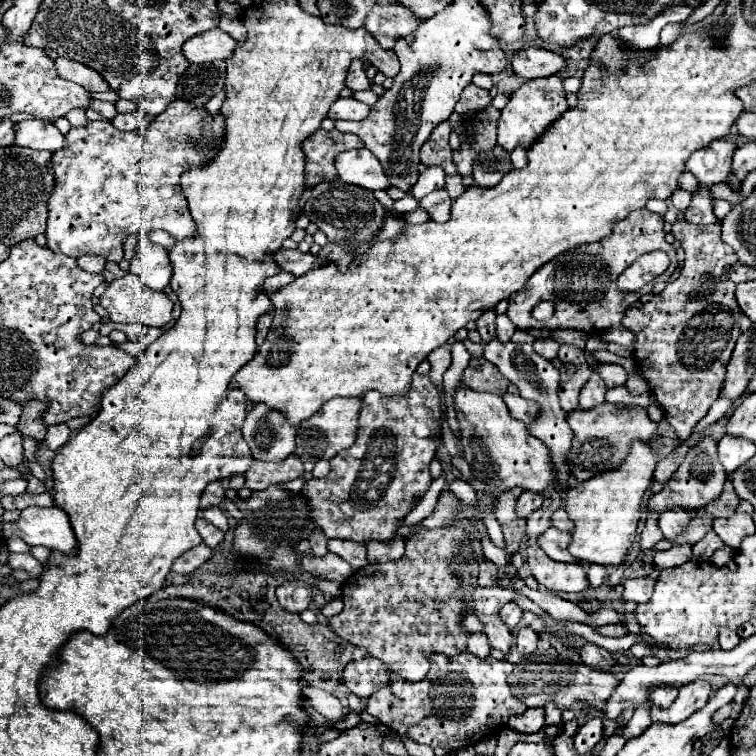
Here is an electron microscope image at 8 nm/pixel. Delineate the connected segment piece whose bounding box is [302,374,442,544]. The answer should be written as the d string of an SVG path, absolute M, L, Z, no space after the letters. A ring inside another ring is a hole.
M414 374L410 392L406 392L404 396L382 396L374 390L362 396L360 428L356 442L330 460L332 470L326 478L312 478L302 486L302 494L310 500L314 522L324 528L324 534L328 538L344 538L358 544L368 544L372 540L388 544L396 536L396 530L398 526L402 526L406 514L416 508L416 502L422 500L432 484L430 460L436 457L442 436L438 418L440 396L428 376Z

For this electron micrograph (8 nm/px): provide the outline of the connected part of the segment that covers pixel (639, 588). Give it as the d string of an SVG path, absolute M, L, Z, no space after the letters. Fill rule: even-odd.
M634 578L634 580L626 580L624 582L624 594L622 600L624 602L646 602L652 596L652 588L654 588L654 580L650 578Z

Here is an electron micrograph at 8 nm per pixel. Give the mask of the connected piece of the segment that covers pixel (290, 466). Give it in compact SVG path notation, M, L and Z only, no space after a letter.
M290 454L286 460L280 460L280 462L256 460L244 476L246 476L246 488L264 490L270 484L290 482L304 476L304 466L302 466L302 458L298 458L296 454Z

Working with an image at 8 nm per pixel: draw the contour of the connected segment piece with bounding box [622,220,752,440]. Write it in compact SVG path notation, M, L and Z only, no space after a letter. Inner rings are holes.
M678 220L672 226L672 236L686 252L680 276L650 302L628 308L622 326L636 334L634 358L638 368L664 408L678 440L686 440L692 434L694 424L708 412L712 402L718 400L734 344L752 324L748 316L738 310L738 302L732 296L734 284L724 278L738 258L730 246L722 242L720 224L698 226Z

